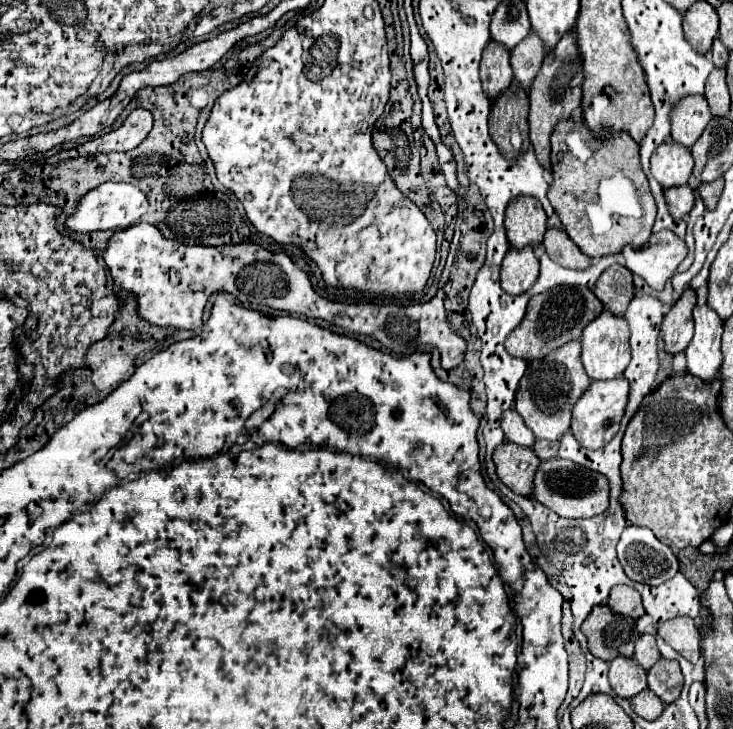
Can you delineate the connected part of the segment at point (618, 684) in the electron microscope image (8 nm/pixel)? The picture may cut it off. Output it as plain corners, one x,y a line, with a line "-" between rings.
616,657
610,663
608,681
616,695
630,699
636,693
640,693
642,689
646,689
646,671
638,665
636,659

